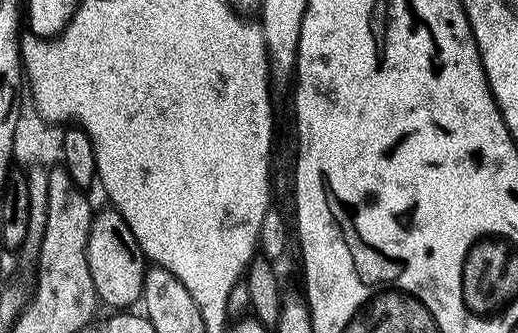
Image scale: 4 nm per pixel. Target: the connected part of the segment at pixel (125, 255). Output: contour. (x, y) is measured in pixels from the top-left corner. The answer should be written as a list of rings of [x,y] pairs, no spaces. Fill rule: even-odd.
[[[105,209],[93,216],[90,221],[88,237],[88,273],[92,273],[92,285],[96,285],[99,304],[110,306],[110,309],[130,309],[139,302],[144,289],[144,277],[148,260],[143,255],[136,237],[132,237],[132,229],[128,229],[128,221],[120,217],[113,209]]]

